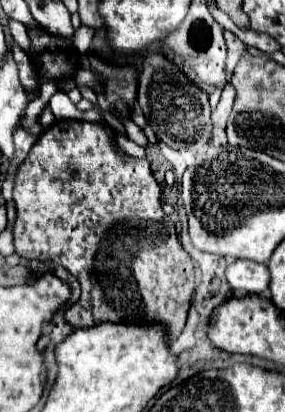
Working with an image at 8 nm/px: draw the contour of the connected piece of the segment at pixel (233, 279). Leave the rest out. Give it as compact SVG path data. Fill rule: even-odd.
M235 260L227 266L227 282L235 292L261 294L269 288L269 268L259 262Z

